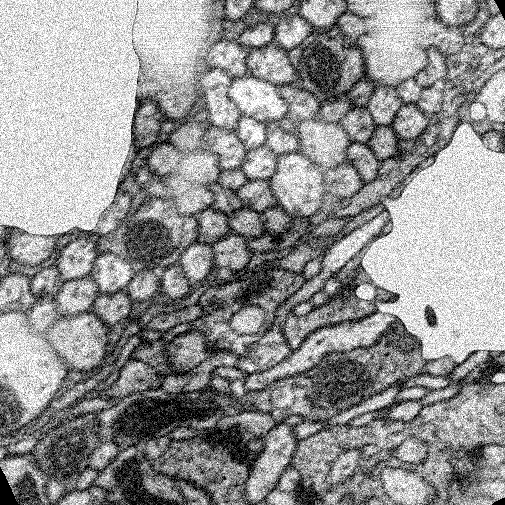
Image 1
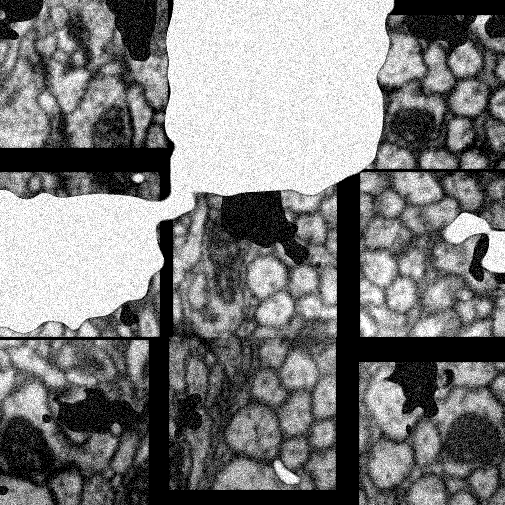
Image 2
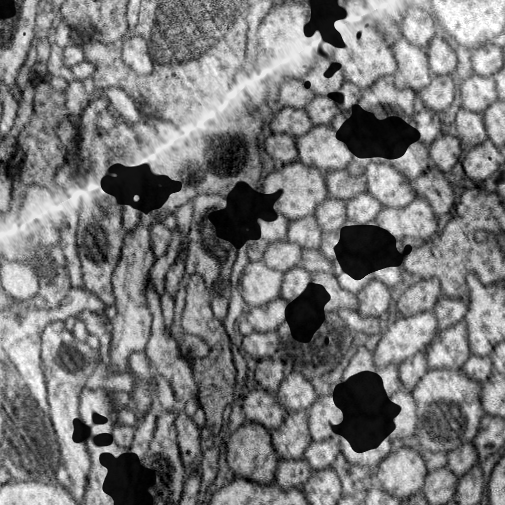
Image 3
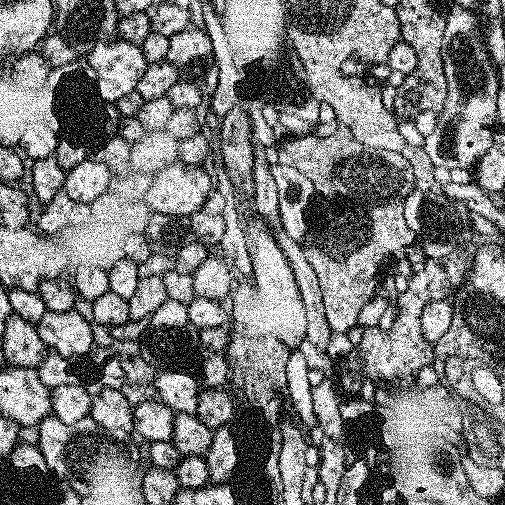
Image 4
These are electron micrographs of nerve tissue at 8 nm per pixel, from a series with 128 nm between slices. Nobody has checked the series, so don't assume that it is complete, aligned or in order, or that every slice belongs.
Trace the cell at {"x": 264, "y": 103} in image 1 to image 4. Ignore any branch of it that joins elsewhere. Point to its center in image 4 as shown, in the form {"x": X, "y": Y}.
{"x": 89, "y": 180}

